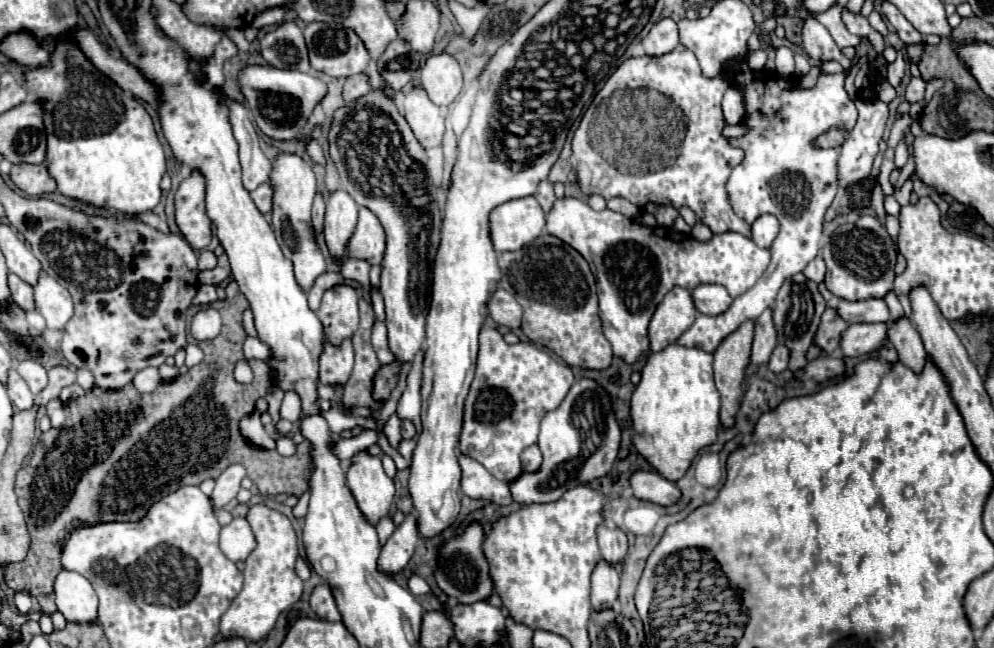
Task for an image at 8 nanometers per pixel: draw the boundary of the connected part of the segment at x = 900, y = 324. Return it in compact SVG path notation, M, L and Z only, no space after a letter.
M900 318L896 324L890 324L888 338L898 352L898 360L914 372L922 372L924 364L928 362L928 354L910 318Z

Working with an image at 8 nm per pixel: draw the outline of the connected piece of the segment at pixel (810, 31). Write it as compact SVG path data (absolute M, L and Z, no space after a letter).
M814 18L804 20L802 26L802 42L804 42L804 52L816 61L837 61L844 68L850 68L850 60L844 56L844 52L836 46L832 40L830 32Z

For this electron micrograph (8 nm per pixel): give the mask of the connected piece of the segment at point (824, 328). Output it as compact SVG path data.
M828 306L824 310L824 316L822 316L822 322L820 322L820 328L818 328L814 340L826 354L832 356L840 348L840 336L846 328L848 328L848 322L838 316L836 308Z

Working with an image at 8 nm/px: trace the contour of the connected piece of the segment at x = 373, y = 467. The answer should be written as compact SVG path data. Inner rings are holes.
M360 450L352 456L346 474L360 510L372 524L390 512L394 498L394 482L382 468L382 456L382 453L372 456L368 450Z

